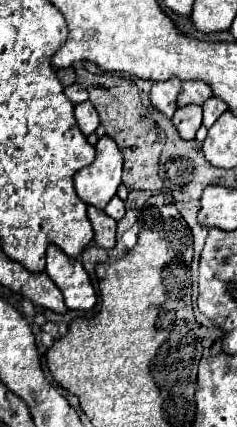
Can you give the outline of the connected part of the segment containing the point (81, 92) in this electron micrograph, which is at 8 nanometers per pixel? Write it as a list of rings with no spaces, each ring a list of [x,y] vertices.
[[[80,84],[66,86],[66,88],[64,88],[64,94],[66,94],[66,98],[68,98],[72,104],[80,104],[80,102],[86,102],[86,100],[88,100],[88,92],[86,92]]]

